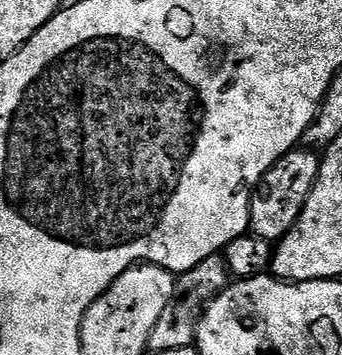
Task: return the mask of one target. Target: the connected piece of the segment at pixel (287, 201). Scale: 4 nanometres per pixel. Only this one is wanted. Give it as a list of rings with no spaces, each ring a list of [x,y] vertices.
[[[295,150],[278,159],[274,167],[269,168],[262,176],[258,187],[253,189],[249,231],[271,242],[277,242],[286,236],[300,218],[308,202],[308,194],[312,194],[316,186],[321,165],[319,153],[314,150]]]

